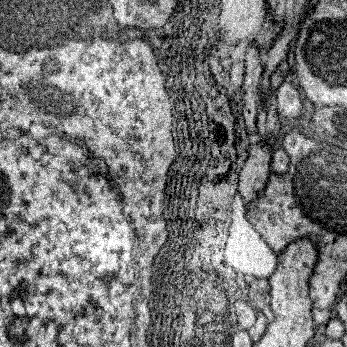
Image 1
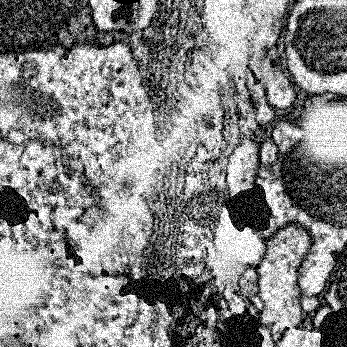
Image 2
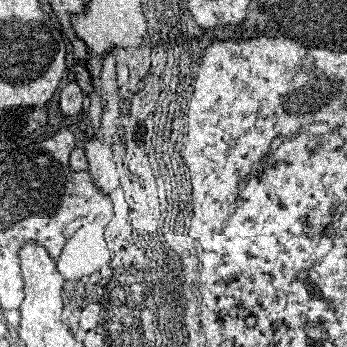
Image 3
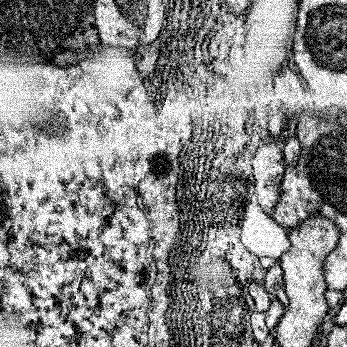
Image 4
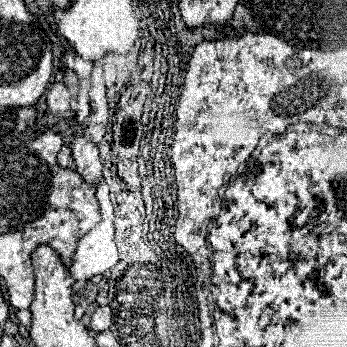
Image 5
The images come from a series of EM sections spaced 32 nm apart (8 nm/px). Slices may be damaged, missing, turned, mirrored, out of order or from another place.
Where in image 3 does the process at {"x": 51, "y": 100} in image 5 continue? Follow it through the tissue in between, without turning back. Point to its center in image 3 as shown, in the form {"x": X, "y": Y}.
{"x": 69, "y": 100}

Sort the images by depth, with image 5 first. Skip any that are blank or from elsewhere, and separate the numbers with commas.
5, 3, 1, 2, 4

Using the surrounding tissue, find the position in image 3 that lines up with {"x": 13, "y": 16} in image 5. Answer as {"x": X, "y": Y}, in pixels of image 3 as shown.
{"x": 25, "y": 16}

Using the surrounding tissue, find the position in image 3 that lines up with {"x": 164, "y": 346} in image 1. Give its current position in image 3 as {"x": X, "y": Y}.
{"x": 170, "y": 346}

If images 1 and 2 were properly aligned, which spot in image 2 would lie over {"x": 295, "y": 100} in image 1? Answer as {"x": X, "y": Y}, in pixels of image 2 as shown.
{"x": 285, "y": 89}

